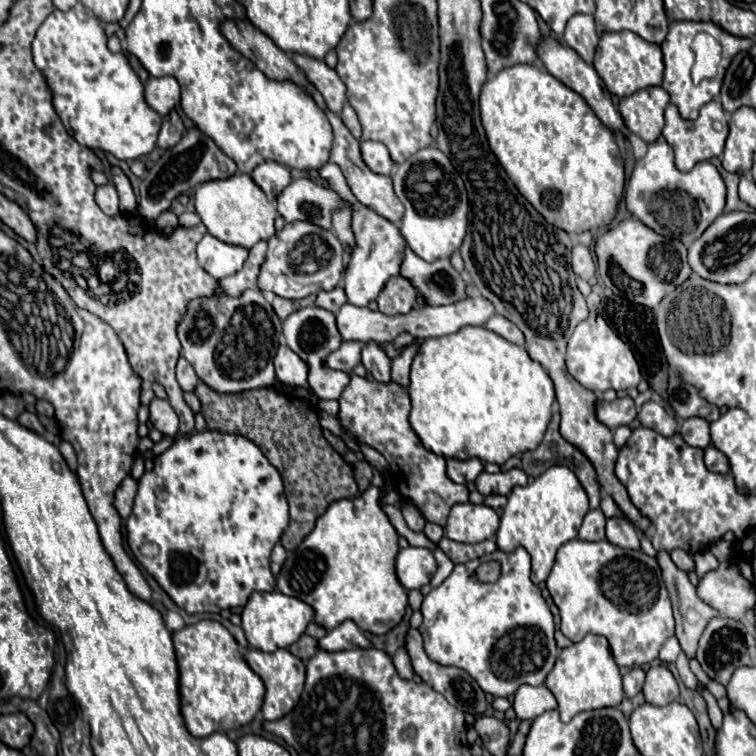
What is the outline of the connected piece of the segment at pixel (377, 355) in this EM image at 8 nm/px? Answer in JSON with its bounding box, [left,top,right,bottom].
[363,340,391,382]

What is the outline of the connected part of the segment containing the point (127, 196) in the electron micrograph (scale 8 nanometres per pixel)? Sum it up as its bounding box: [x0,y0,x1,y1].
[113,168,135,212]

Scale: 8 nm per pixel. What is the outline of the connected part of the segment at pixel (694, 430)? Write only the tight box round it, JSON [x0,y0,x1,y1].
[679,418,711,450]

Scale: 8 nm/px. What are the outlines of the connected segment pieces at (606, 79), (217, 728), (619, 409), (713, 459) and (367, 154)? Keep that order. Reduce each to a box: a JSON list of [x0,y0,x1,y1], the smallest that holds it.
[[593,32,663,98],[173,620,265,736],[597,396,637,430],[705,446,729,472],[361,140,393,174]]

